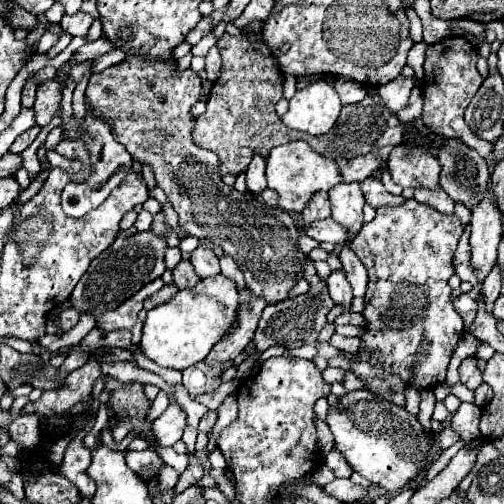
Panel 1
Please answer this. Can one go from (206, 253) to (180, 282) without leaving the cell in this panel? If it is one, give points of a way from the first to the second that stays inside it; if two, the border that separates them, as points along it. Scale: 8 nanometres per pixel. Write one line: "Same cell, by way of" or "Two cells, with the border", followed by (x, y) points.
Two cells, with the border (189, 260), (191, 261), (191, 264), (193, 265), (193, 268), (195, 269), (197, 276), (199, 276), (199, 278), (202, 279)

